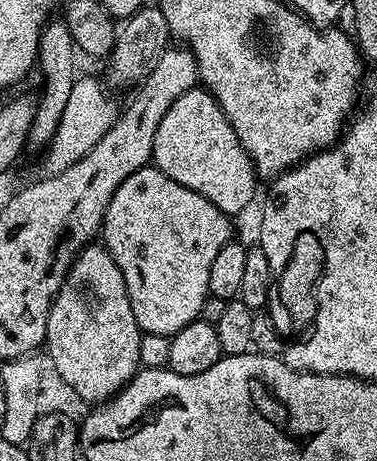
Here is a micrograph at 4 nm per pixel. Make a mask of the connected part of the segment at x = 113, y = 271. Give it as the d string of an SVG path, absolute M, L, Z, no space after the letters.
M92 242L81 249L71 263L71 269L51 304L45 341L45 352L51 355L50 367L73 386L82 400L91 406L98 406L117 395L134 378L141 367L140 350L141 333L137 318L133 318L133 306L129 306L129 290L125 288L125 278L121 276L121 270L117 262L113 262L107 247Z

